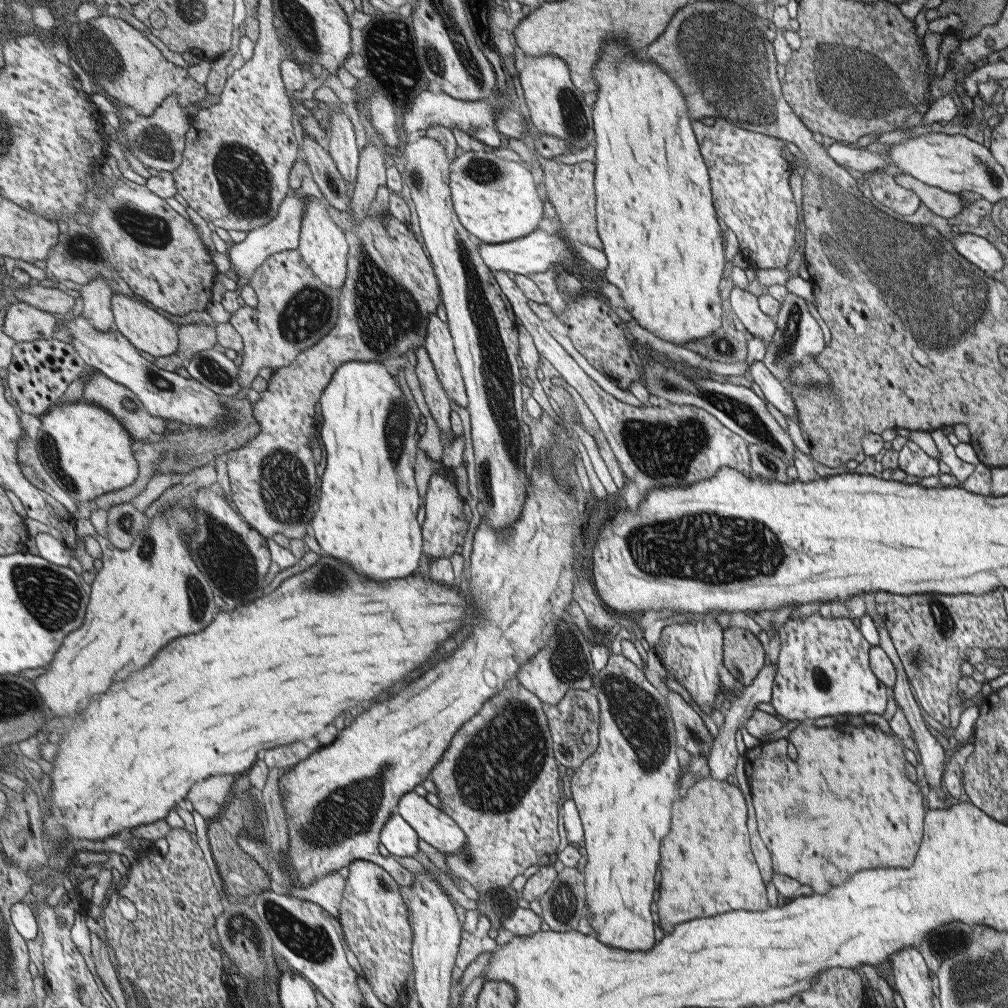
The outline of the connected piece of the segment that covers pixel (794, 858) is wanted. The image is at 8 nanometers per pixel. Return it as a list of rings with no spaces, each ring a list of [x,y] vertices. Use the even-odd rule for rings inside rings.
[[[801,722],[790,731],[788,738],[761,742],[756,747],[748,748],[744,760],[758,830],[772,854],[773,871],[778,875],[788,875],[801,884],[810,885],[814,892],[824,894],[831,886],[842,886],[854,874],[854,870],[907,869],[912,866],[923,839],[927,812],[921,787],[914,786],[906,776],[904,742],[894,733],[892,736],[884,734],[877,726],[868,724],[815,727],[811,723]],[[788,740],[796,747],[798,760],[788,760]]]

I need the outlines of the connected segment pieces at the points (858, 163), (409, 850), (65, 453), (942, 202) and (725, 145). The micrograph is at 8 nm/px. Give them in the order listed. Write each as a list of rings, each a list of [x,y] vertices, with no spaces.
[[[837,142],[827,149],[827,153],[840,166],[854,168],[862,173],[874,172],[880,168],[886,168],[890,164],[889,153],[885,148],[879,152],[871,152],[866,148],[855,148]]]
[[[396,812],[383,827],[382,844],[393,856],[414,856],[418,852],[417,832]]]
[[[87,401],[67,402],[54,406],[41,418],[39,453],[48,461],[55,480],[64,482],[78,502],[88,503],[99,496],[122,491],[138,481],[141,466],[132,450],[135,437],[125,423],[104,407]]]
[[[897,174],[896,182],[902,188],[908,188],[915,192],[920,198],[922,205],[930,208],[934,214],[953,220],[956,214],[962,210],[961,195],[946,192],[936,186],[928,186],[924,182],[908,174]]]
[[[716,118],[712,126],[707,126],[701,121],[692,122],[692,128],[710,172],[712,196],[716,200],[714,202],[716,214],[737,236],[743,258],[756,269],[785,268],[796,240],[796,224],[798,224],[798,208],[788,184],[792,168],[788,160],[782,158],[782,150],[787,143],[768,134],[746,130],[727,119]]]

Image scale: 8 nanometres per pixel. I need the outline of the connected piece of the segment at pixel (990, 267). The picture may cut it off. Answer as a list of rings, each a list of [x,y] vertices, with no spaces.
[[[964,233],[955,236],[952,243],[967,260],[991,275],[1004,268],[1004,260],[1000,252],[984,237]]]

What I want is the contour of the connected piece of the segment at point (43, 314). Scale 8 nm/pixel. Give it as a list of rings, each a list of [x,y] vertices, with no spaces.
[[[18,302],[9,307],[4,330],[17,342],[55,338],[58,318],[51,312],[28,303]]]

